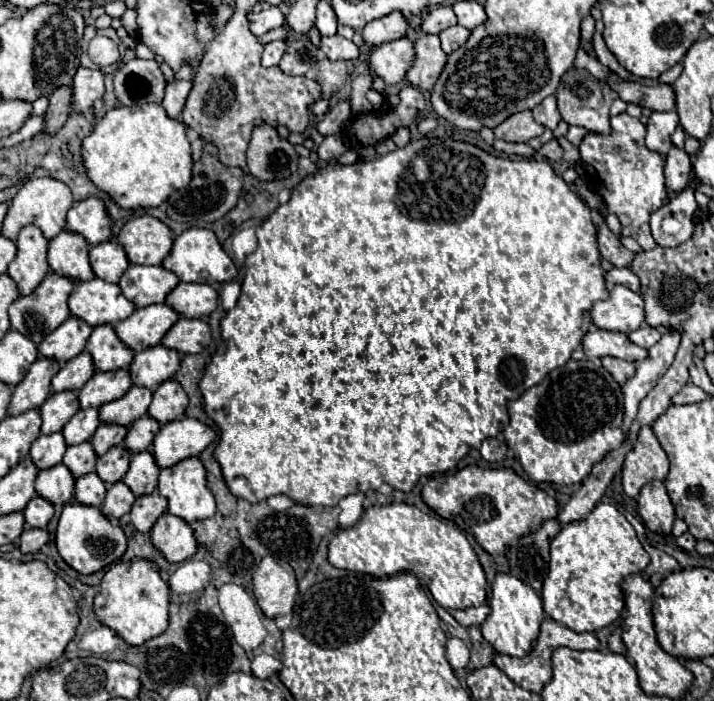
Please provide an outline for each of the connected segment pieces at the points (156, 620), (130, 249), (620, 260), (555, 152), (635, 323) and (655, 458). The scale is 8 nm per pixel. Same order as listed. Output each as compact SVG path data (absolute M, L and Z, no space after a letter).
M135 559L135 561L121 561L113 565L99 587L95 597L95 613L99 621L119 637L125 639L129 645L143 645L145 641L161 635L169 625L169 603L171 603L171 589L167 581L161 577L161 571L149 559Z
M151 215L129 219L117 239L125 247L129 261L139 265L161 265L173 249L173 231Z
M597 221L597 241L599 241L599 251L603 259L613 263L615 267L631 267L635 257L633 251L625 249L603 221Z
M551 139L549 143L545 143L545 145L539 149L539 153L541 153L543 157L547 157L549 161L561 161L561 159L563 159L563 149L559 147L559 143L557 143L555 139Z
M615 285L609 299L593 303L591 317L599 329L629 335L645 323L645 303L639 293L625 285Z
M643 425L633 453L623 463L623 489L637 499L641 489L651 481L663 481L669 473L669 461L649 425Z

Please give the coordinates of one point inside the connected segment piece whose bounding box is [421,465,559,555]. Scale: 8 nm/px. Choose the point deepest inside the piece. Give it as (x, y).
(496, 506)

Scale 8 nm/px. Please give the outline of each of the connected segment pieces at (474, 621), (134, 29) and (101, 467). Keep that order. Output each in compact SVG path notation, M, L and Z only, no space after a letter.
M481 605L481 607L469 607L463 611L451 611L451 615L463 625L463 627L471 627L471 625L481 625L485 621L485 617L489 615L489 607Z
M129 9L127 13L125 13L125 17L121 19L123 21L123 27L129 31L129 35L131 37L137 37L139 35L139 25L137 25L137 13L133 11L133 9Z
M115 445L113 449L109 449L105 455L101 455L97 459L97 475L113 485L117 481L121 481L129 469L129 461L131 461L131 453L129 449L125 449L123 445Z

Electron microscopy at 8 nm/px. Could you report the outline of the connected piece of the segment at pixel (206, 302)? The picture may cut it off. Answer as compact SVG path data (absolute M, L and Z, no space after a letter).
M179 283L165 299L183 317L205 317L217 307L217 291L209 283Z

